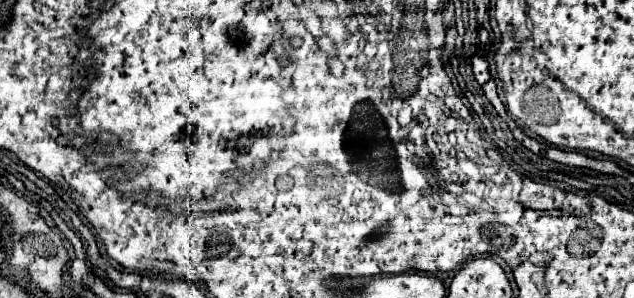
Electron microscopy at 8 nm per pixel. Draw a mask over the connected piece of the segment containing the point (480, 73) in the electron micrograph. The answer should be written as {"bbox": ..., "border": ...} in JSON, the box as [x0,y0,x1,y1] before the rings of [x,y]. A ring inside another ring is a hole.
{"bbox":[470,50,492,82],"border":[[[472,50],[474,54],[470,54],[470,62],[472,62],[472,74],[476,76],[476,80],[480,82],[480,78],[484,78],[482,82],[488,82],[488,80],[492,80],[492,76],[490,76],[490,72],[488,72],[488,58],[486,56],[482,56],[482,54],[476,54],[476,52],[480,52],[480,50]]]}

